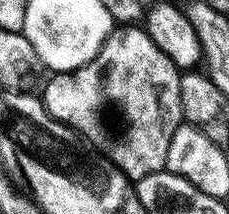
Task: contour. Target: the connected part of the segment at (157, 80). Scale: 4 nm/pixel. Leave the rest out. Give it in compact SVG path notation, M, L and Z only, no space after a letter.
M115 27L114 31L110 33L110 37L103 42L102 48L96 54L96 58L89 60L82 68L77 68L71 72L59 72L51 75L49 78L51 80L47 82L46 89L42 92L42 104L46 107L47 114L52 119L59 120L60 123L67 124L70 128L75 128L96 151L103 152L114 163L113 167L121 172L123 176L137 182L144 179L148 174L165 169L166 159L168 158L168 145L172 142L172 134L176 134L176 130L181 128L184 123L182 103L180 102L180 82L182 81L182 76L180 75L180 69L158 49L156 42L152 42L152 38L146 33L145 27Z

